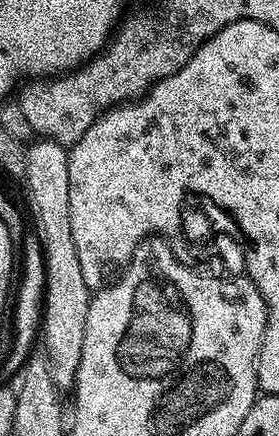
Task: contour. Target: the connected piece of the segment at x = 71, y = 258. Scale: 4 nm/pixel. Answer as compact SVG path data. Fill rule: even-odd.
M46 138L36 139L26 145L27 157L25 158L25 174L22 179L27 183L27 204L31 207L29 220L33 223L33 229L40 246L43 248L44 278L46 291L43 297L41 344L43 342L45 355L55 387L60 390L74 389L77 370L81 362L81 346L85 342L85 318L89 314L92 289L87 289L88 273L83 271L83 262L77 254L77 246L73 242L73 226L69 226L69 158L68 149L55 140Z

